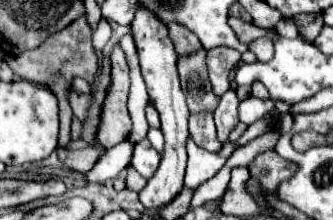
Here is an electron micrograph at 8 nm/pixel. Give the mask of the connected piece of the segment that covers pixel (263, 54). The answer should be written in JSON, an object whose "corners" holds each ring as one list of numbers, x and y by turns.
{"corners":[[258,39,250,45,250,51,258,57,258,61,270,61,274,53,274,45,270,39]]}

